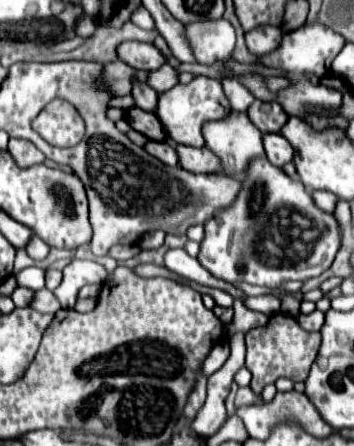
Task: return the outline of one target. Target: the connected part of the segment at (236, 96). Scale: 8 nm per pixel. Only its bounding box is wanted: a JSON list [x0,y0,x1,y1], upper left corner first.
[221,80,253,112]

